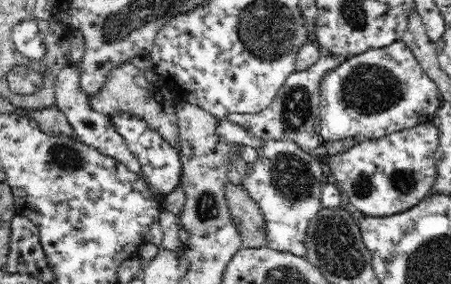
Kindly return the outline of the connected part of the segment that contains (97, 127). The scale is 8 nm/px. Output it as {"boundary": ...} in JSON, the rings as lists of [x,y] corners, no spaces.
{"boundary":[[[78,63],[65,66],[57,73],[57,80],[55,80],[56,92],[56,107],[67,117],[69,124],[73,127],[74,136],[76,138],[102,152],[104,155],[110,156],[120,163],[130,168],[136,175],[144,176],[141,170],[140,162],[135,158],[135,155],[127,146],[126,140],[115,130],[115,127],[110,123],[110,117],[96,110],[90,105],[88,98],[89,94],[80,90],[80,68]]]}

